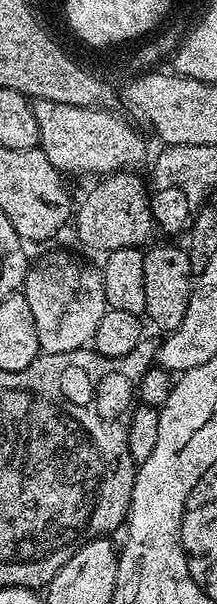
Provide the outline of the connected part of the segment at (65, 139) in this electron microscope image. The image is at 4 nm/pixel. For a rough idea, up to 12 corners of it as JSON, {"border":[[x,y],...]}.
{"border":[[34,99],[39,146],[68,175],[147,154],[118,113]]}

